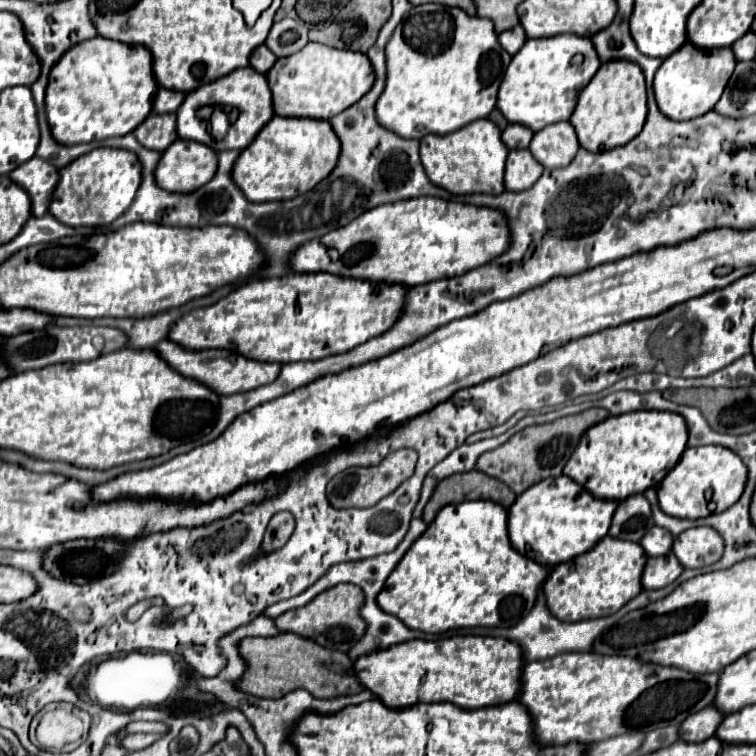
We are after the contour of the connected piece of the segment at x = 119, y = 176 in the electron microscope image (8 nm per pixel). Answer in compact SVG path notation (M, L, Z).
M97 147L61 169L61 181L53 191L49 215L69 227L109 225L133 203L141 185L141 163L135 153L125 149Z

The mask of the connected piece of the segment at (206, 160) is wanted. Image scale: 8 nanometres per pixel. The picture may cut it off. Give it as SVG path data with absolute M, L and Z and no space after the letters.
M177 139L163 151L155 167L155 181L165 191L187 193L213 179L215 171L217 155L213 149Z

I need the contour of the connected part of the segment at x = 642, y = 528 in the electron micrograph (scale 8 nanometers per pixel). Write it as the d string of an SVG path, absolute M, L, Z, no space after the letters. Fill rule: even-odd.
M631 495L629 499L623 499L617 505L609 535L637 543L649 527L653 527L649 501L643 495Z

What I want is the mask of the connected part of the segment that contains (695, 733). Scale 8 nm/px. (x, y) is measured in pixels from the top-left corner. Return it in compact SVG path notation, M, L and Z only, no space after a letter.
M705 707L705 711L697 711L685 719L679 727L679 739L681 741L703 741L705 737L711 737L717 729L719 721L723 719L723 713L717 713L713 707Z

